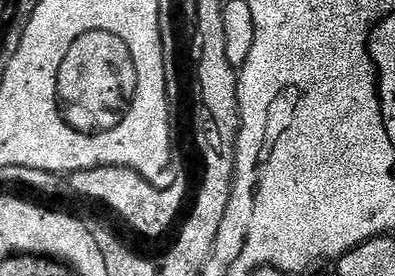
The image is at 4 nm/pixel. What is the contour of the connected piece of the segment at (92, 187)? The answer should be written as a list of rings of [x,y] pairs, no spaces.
[[[98,167],[78,171],[67,178],[66,185],[78,196],[113,209],[134,232],[141,233],[144,237],[160,237],[172,224],[175,226],[181,216],[180,208],[184,205],[184,196],[188,193],[188,185],[184,181],[157,187],[139,177],[134,170],[122,167]]]

